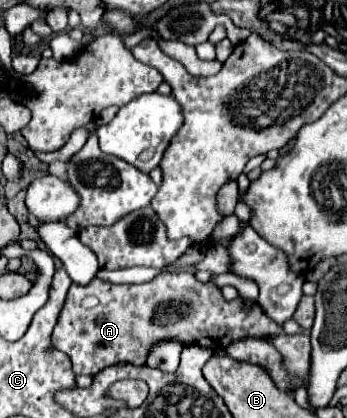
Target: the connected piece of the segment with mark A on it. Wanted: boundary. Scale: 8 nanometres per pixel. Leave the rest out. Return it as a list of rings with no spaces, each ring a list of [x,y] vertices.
[[[174,271],[174,273],[160,273],[152,281],[142,285],[114,285],[102,279],[92,279],[88,285],[72,283],[66,295],[66,303],[60,311],[58,323],[52,333],[52,345],[64,351],[72,361],[72,371],[76,375],[96,375],[102,369],[116,365],[116,363],[130,363],[130,365],[146,365],[146,357],[150,349],[158,341],[176,339],[182,345],[200,345],[210,349],[224,349],[234,341],[254,337],[266,339],[276,337],[282,333],[282,327],[272,321],[256,301],[236,297],[234,301],[224,301],[220,287],[212,281],[202,283],[196,279],[192,271]]]

